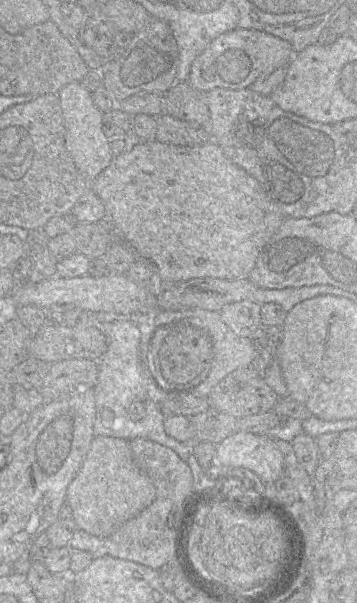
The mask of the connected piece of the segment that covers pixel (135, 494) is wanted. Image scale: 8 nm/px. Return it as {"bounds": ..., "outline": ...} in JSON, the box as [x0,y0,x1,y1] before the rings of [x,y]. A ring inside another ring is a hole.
{"bounds":[66,436,156,537],"outline":[[[109,436],[94,437],[81,470],[67,489],[66,501],[79,529],[97,537],[108,537],[156,498],[151,479],[136,465],[130,440]]]}

